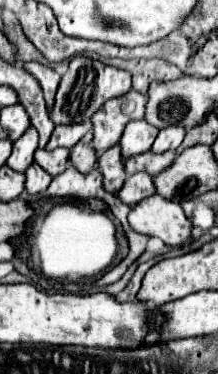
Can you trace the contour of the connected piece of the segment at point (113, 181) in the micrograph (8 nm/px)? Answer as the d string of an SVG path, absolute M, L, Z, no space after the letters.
M119 144L109 148L107 152L103 152L99 158L97 158L97 168L99 172L103 174L103 188L107 192L117 192L119 186L123 186L127 174L123 170L123 158L121 158L121 150L119 150Z

